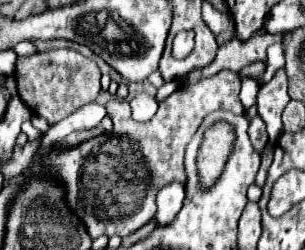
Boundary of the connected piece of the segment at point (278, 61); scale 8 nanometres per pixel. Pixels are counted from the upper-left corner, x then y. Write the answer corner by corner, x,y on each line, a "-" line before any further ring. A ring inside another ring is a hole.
269,47
267,49
267,57
269,57
269,67
266,68
265,73
260,78
254,78
258,84
268,83
273,78
273,73
285,65
285,49
283,47

